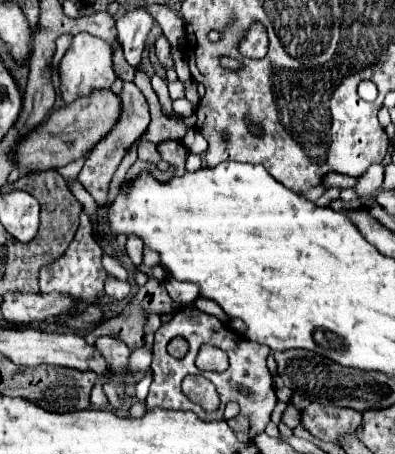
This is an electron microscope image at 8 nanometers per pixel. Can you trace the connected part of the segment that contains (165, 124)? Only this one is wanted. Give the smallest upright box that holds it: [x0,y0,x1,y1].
[134,67,186,143]

